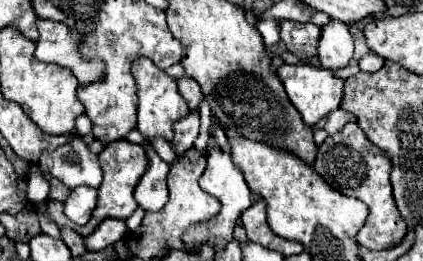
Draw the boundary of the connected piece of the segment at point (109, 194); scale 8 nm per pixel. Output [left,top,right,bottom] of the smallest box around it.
[46,140,148,236]

